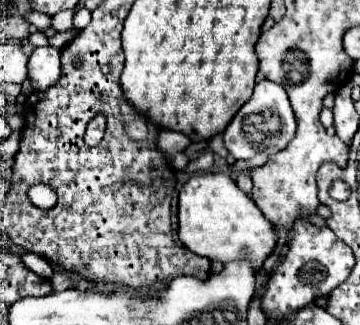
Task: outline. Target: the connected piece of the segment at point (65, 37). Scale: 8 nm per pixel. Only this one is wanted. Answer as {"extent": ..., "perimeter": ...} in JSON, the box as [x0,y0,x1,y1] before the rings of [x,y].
{"extent":[49,30,77,50],"perimeter":[[[71,30],[71,32],[57,32],[57,34],[49,38],[49,45],[61,50],[63,46],[67,46],[67,44],[71,42],[71,38],[75,38],[75,34],[77,34],[77,30]]]}

